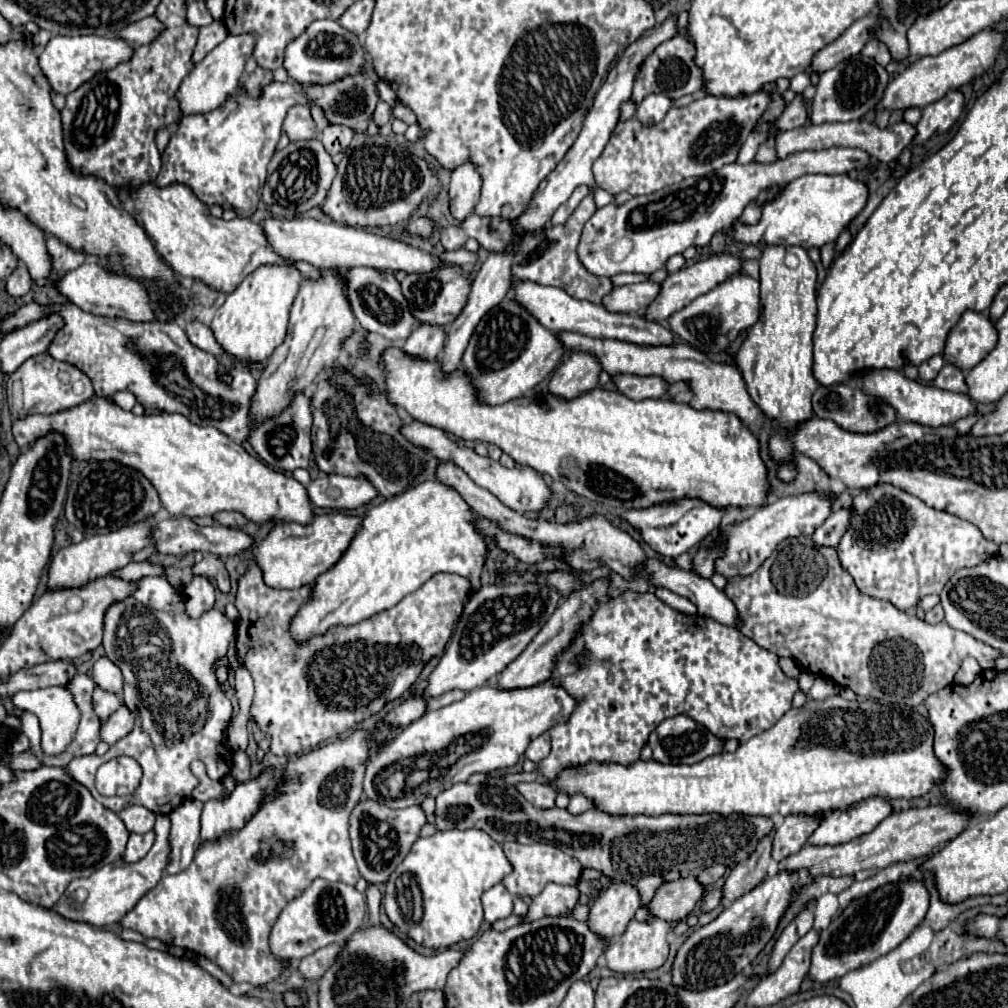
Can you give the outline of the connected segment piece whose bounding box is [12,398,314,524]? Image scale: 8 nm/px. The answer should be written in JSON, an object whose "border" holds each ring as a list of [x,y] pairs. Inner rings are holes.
{"border":[[[92,398],[64,412],[50,416],[30,414],[24,420],[12,422],[12,434],[20,448],[30,448],[38,438],[52,432],[66,438],[68,454],[74,460],[114,460],[144,474],[172,516],[204,516],[204,504],[210,504],[208,514],[236,510],[252,522],[280,518],[308,524],[314,516],[306,488],[290,474],[270,470],[216,428],[196,426],[182,414],[134,416],[122,410],[112,398]]]}

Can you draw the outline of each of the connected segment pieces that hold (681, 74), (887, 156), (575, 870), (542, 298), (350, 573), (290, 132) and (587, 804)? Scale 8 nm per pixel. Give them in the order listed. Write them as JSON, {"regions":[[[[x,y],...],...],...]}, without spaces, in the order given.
{"regions":[[[[680,30],[680,36],[674,36],[672,40],[660,44],[660,48],[656,48],[656,52],[640,66],[630,100],[634,104],[640,104],[642,98],[652,92],[656,94],[664,92],[664,96],[674,100],[674,98],[692,94],[696,90],[700,90],[700,68],[696,68],[692,60],[692,44],[688,44],[688,36],[684,36],[684,30]]],[[[854,120],[848,124],[820,124],[820,126],[812,126],[806,124],[798,130],[792,132],[782,132],[776,136],[776,154],[780,160],[804,152],[804,150],[824,150],[824,148],[832,148],[832,146],[852,146],[852,148],[864,148],[866,152],[872,152],[872,158],[876,158],[878,162],[894,162],[898,160],[898,156],[902,154],[904,148],[908,148],[912,144],[912,140],[916,138],[916,128],[908,122],[896,122],[890,124],[886,130],[880,130],[874,122],[868,120]]],[[[504,842],[502,844],[504,854],[508,862],[512,864],[512,872],[504,876],[502,884],[516,896],[536,896],[544,890],[548,882],[558,882],[558,884],[578,884],[580,874],[582,874],[582,864],[564,852],[546,852],[548,844],[516,844],[516,842]]],[[[512,278],[512,292],[514,292],[514,300],[524,310],[528,310],[550,332],[570,330],[570,332],[580,332],[580,334],[592,336],[592,338],[614,338],[614,340],[642,344],[642,346],[660,346],[660,344],[672,344],[674,342],[672,332],[668,328],[664,328],[662,324],[648,322],[640,314],[636,314],[636,316],[612,314],[612,312],[604,310],[598,304],[592,304],[588,300],[572,298],[562,288],[542,286],[542,284],[534,284],[534,282],[528,282],[528,280]]],[[[436,480],[422,482],[416,488],[394,496],[392,500],[384,500],[382,504],[370,508],[362,520],[360,530],[350,542],[348,550],[340,556],[340,560],[326,572],[322,572],[314,584],[310,600],[300,606],[300,610],[290,620],[290,636],[294,642],[304,644],[312,636],[322,636],[330,626],[354,626],[362,620],[368,620],[392,606],[396,606],[406,594],[420,588],[428,578],[438,572],[460,574],[470,580],[472,590],[480,588],[480,570],[486,558],[484,538],[472,526],[474,512],[468,510],[468,504],[460,494]]],[[[296,104],[296,106],[292,106],[288,110],[282,130],[290,138],[290,142],[300,142],[300,140],[316,138],[314,120],[310,116],[310,110],[306,106],[302,106],[302,104]]],[[[574,794],[574,796],[570,796],[570,804],[568,804],[566,810],[570,814],[582,814],[582,812],[586,812],[590,808],[594,808],[594,802],[590,798],[586,798],[582,794]]]]}

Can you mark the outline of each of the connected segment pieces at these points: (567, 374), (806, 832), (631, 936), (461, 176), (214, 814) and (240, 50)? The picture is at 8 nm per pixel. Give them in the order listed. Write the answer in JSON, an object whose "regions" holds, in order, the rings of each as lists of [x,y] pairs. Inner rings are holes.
{"regions":[[[[570,354],[554,370],[544,394],[552,394],[562,400],[578,398],[598,386],[600,364],[590,354]]],[[[796,814],[796,816],[786,816],[780,826],[776,826],[774,832],[774,848],[772,848],[772,858],[776,862],[782,862],[784,858],[800,852],[806,842],[810,840],[812,832],[820,826],[822,818],[808,816],[808,814]]],[[[648,918],[646,922],[632,920],[622,936],[618,936],[608,948],[606,948],[606,960],[608,968],[622,974],[634,974],[634,972],[648,972],[654,968],[660,968],[668,958],[668,934],[672,932],[672,926],[666,920],[660,918]]],[[[462,164],[452,172],[450,180],[450,212],[458,222],[464,222],[480,200],[480,176],[472,164]]],[[[266,770],[260,778],[256,780],[250,780],[246,784],[238,784],[236,790],[230,794],[230,798],[226,798],[224,802],[220,800],[210,800],[204,804],[204,810],[202,810],[202,830],[200,830],[200,840],[214,840],[226,832],[234,832],[238,828],[244,826],[244,822],[256,812],[258,804],[260,804],[260,798],[262,798],[262,792],[272,788],[274,786],[274,770]]],[[[230,36],[218,44],[202,62],[194,66],[194,70],[184,78],[176,92],[176,100],[180,106],[182,116],[192,116],[192,114],[208,114],[216,110],[224,100],[240,86],[240,78],[244,74],[244,62],[254,50],[254,36]]]]}

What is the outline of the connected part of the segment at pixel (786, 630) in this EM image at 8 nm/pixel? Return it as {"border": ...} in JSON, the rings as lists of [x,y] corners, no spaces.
{"border":[[[808,536],[780,542],[772,556],[764,560],[764,564],[754,574],[728,578],[724,594],[734,602],[738,618],[742,620],[738,630],[758,646],[772,650],[780,658],[788,652],[788,656],[804,670],[830,678],[838,686],[850,688],[858,696],[878,700],[880,704],[918,706],[930,694],[954,682],[954,676],[964,658],[976,658],[982,670],[996,670],[994,660],[1002,656],[998,648],[992,648],[990,644],[984,644],[966,632],[950,628],[944,620],[938,624],[928,624],[918,616],[898,610],[888,600],[862,594],[856,588],[854,578],[842,568],[836,548],[818,546]]]}

